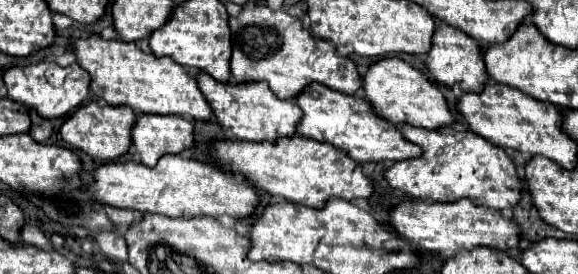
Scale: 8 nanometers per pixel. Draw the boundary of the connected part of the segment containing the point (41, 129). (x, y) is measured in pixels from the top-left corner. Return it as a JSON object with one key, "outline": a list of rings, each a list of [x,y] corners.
{"outline":[[[31,111],[31,121],[33,121],[33,125],[31,125],[31,137],[35,139],[35,141],[39,141],[39,143],[47,143],[47,139],[51,137],[51,133],[53,133],[53,125],[51,125],[51,121],[49,119],[41,119],[39,115],[37,115],[37,111]]]}

